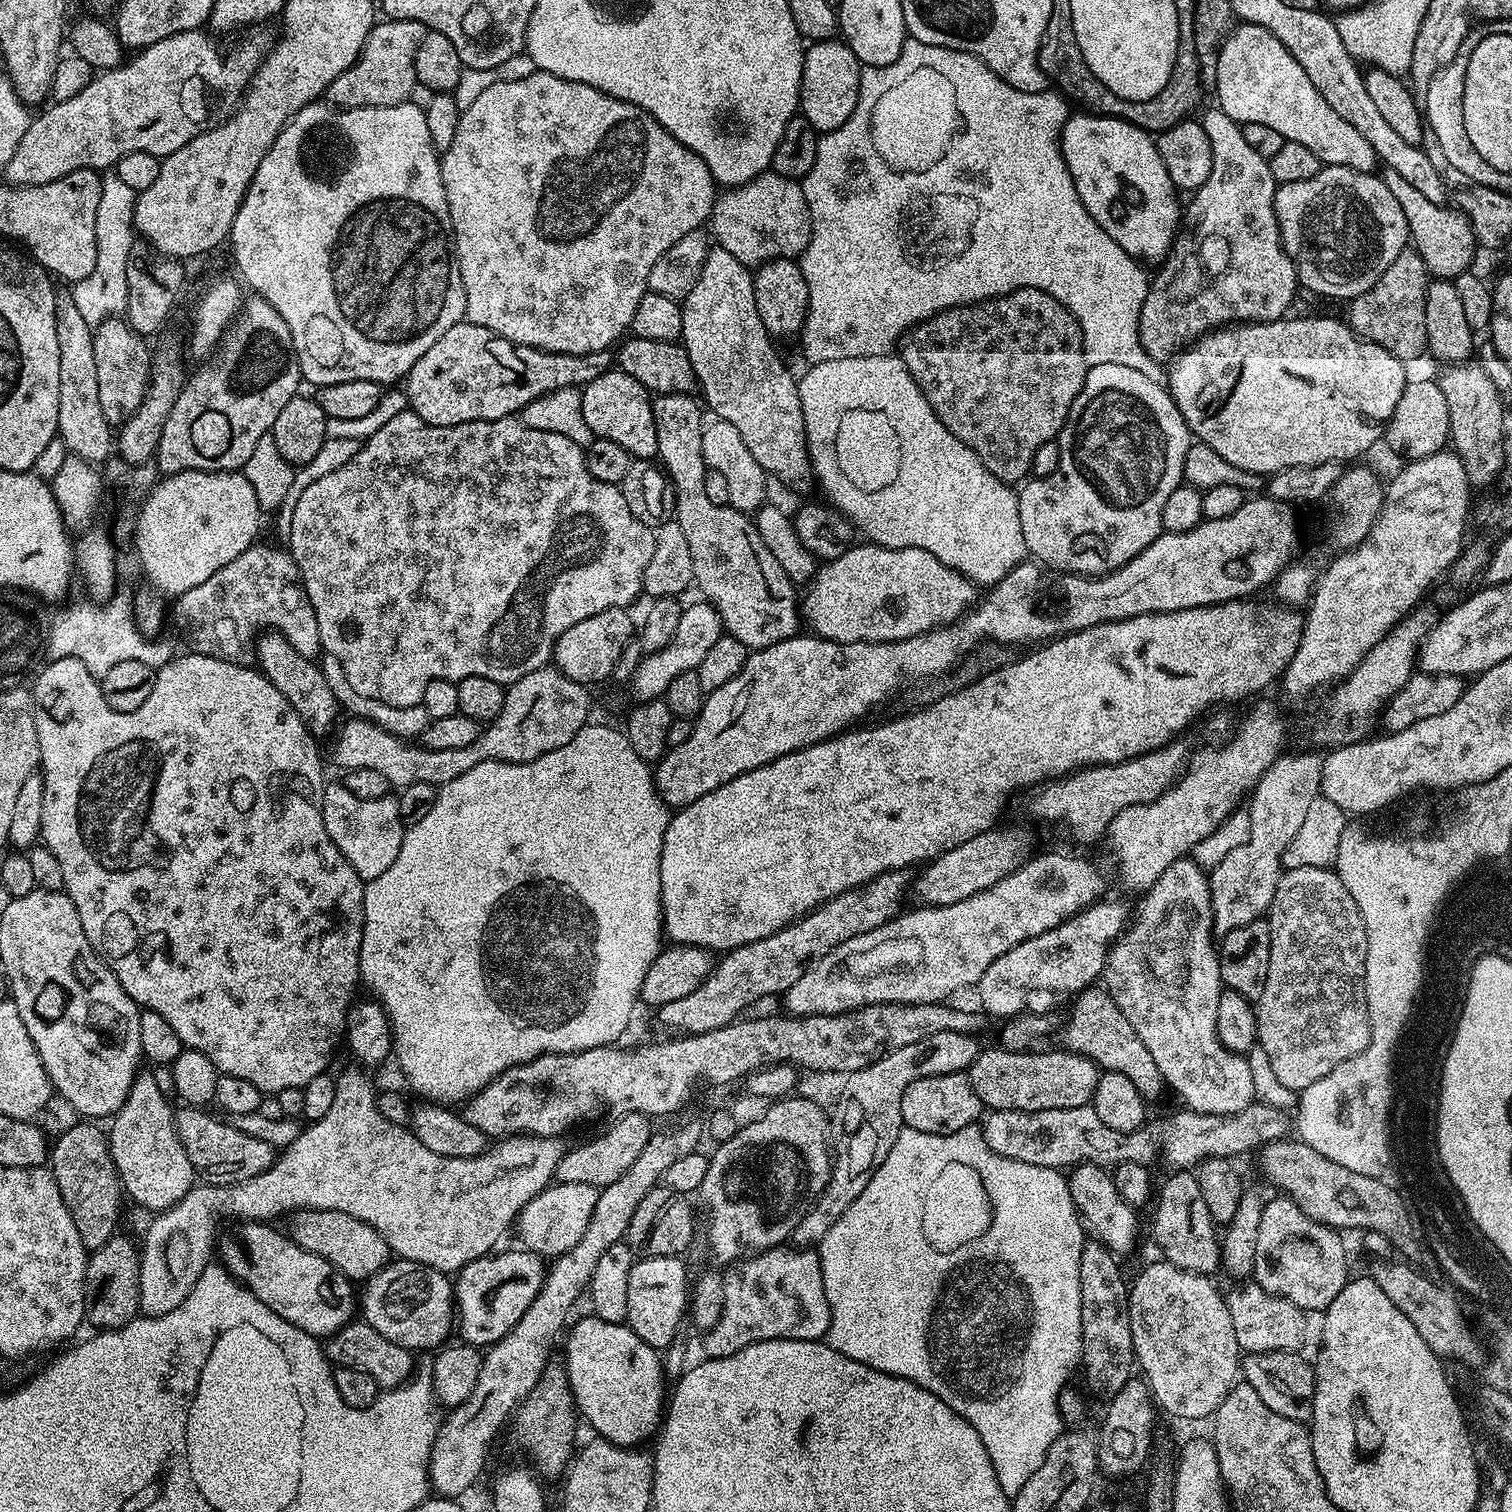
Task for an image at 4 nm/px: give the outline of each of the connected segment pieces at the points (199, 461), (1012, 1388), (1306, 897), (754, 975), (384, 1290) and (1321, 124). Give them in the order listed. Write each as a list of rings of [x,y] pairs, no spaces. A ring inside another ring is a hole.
[[[253,295],[252,300],[245,299],[240,305],[240,312],[232,319],[232,324],[224,332],[224,336],[220,339],[219,345],[215,353],[203,361],[204,364],[196,373],[187,377],[182,394],[178,394],[178,402],[174,402],[174,410],[170,410],[170,418],[166,418],[166,426],[162,426],[162,438],[156,447],[156,455],[154,464],[161,468],[161,473],[171,474],[174,472],[234,472],[243,469],[248,460],[254,454],[254,446],[258,446],[258,438],[269,435],[271,433],[274,422],[278,418],[278,414],[286,406],[286,402],[290,402],[290,398],[294,398],[300,391],[302,385],[302,377],[300,367],[296,361],[296,355],[292,349],[292,335],[286,326],[286,322],[282,322],[282,314],[278,314],[278,310],[274,310],[274,306],[270,306],[270,302],[266,302],[262,297]]]
[[[971,1124],[962,1130],[951,1132],[945,1136],[926,1134],[922,1130],[914,1130],[905,1126],[900,1129],[898,1138],[894,1138],[894,1146],[890,1146],[890,1154],[886,1154],[882,1166],[878,1166],[878,1170],[874,1170],[870,1182],[866,1182],[866,1190],[862,1190],[862,1194],[858,1194],[858,1198],[854,1198],[854,1202],[850,1202],[846,1214],[842,1214],[842,1218],[838,1218],[838,1222],[834,1222],[834,1226],[830,1226],[830,1230],[826,1230],[826,1234],[819,1242],[818,1251],[820,1253],[820,1265],[822,1266],[822,1286],[826,1286],[826,1302],[830,1308],[830,1326],[828,1327],[826,1342],[834,1350],[838,1350],[838,1354],[846,1354],[846,1358],[854,1358],[854,1362],[862,1362],[874,1370],[885,1372],[891,1376],[906,1378],[910,1382],[930,1390],[930,1394],[942,1398],[942,1402],[946,1402],[946,1406],[950,1406],[950,1410],[964,1416],[966,1422],[970,1422],[970,1426],[974,1426],[974,1430],[978,1430],[978,1438],[982,1438],[982,1446],[986,1446],[986,1450],[990,1454],[990,1462],[998,1474],[998,1484],[1002,1486],[1005,1496],[1014,1497],[1018,1494],[1018,1490],[1022,1490],[1022,1486],[1026,1486],[1026,1481],[1034,1475],[1034,1470],[1038,1470],[1038,1466],[1042,1466],[1042,1458],[1046,1458],[1046,1450],[1050,1450],[1052,1443],[1060,1437],[1062,1421],[1059,1414],[1059,1394],[1071,1381],[1068,1379],[1071,1378],[1072,1371],[1076,1367],[1077,1371],[1082,1364],[1082,1290],[1079,1288],[1079,1259],[1085,1241],[1086,1228],[1074,1206],[1063,1171],[1018,1162],[1006,1158],[1002,1154],[996,1154],[994,1150],[990,1150],[990,1146],[984,1141],[983,1131],[976,1124]]]
[[[1318,866],[1281,871],[1266,919],[1270,926],[1270,971],[1266,973],[1266,990],[1262,990],[1262,998],[1254,1004],[1256,1038],[1273,1078],[1293,1094],[1299,1094],[1310,1082],[1326,1078],[1334,1066],[1370,1046],[1372,1027],[1364,993],[1366,926],[1358,902],[1350,898],[1350,890],[1342,886],[1339,874],[1331,867]]]
[[[889,870],[882,875],[876,876],[868,884],[862,884],[858,888],[851,888],[849,892],[843,892],[841,896],[835,896],[828,900],[819,908],[813,908],[807,916],[800,917],[799,920],[793,920],[791,924],[786,925],[782,930],[767,936],[765,940],[750,942],[746,946],[731,948],[729,952],[723,953],[715,961],[714,967],[708,973],[706,982],[698,986],[698,990],[686,994],[686,998],[678,998],[675,1002],[666,1002],[666,1006],[655,1009],[654,1016],[664,1028],[669,1028],[672,1034],[687,1034],[697,1036],[710,1030],[724,1028],[727,1024],[733,1023],[741,1015],[743,1008],[751,1006],[755,1000],[760,1000],[763,996],[776,996],[788,992],[798,978],[811,966],[817,964],[834,946],[842,946],[842,942],[847,942],[849,938],[858,938],[858,934],[866,934],[878,926],[882,926],[886,921],[892,919],[901,911],[900,899],[904,896],[904,891],[909,891],[910,878],[909,873],[904,870]]]
[[[393,1259],[363,1285],[364,1293],[358,1296],[358,1312],[363,1323],[368,1324],[382,1338],[390,1338],[390,1342],[398,1342],[398,1346],[419,1350],[432,1348],[436,1350],[445,1343],[448,1335],[454,1332],[454,1284],[445,1273],[422,1266],[418,1262]]]
[[[1240,22],[1223,40],[1220,57],[1216,60],[1216,96],[1220,99],[1217,100],[1218,107],[1230,114],[1230,118],[1234,118],[1237,124],[1243,126],[1258,122],[1262,126],[1270,126],[1273,130],[1278,130],[1278,134],[1282,134],[1285,140],[1302,142],[1306,150],[1314,150],[1314,154],[1324,166],[1337,164],[1359,172],[1372,172],[1377,167],[1374,146],[1370,146],[1370,142],[1366,142],[1366,138],[1362,138],[1362,134],[1358,134],[1358,130],[1354,130],[1350,122],[1338,118],[1335,110],[1327,104],[1326,98],[1322,98],[1322,94],[1314,90],[1314,82],[1306,78],[1306,70],[1298,66],[1290,50],[1286,50],[1286,46],[1282,46],[1282,42],[1278,42],[1278,38],[1274,38],[1268,28]]]

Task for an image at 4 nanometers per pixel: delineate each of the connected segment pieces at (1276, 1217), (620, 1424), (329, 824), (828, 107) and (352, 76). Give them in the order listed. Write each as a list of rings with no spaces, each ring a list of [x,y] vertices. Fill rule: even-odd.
[[[1276,1194],[1276,1197],[1265,1203],[1262,1210],[1262,1222],[1258,1222],[1258,1246],[1254,1246],[1254,1270],[1251,1279],[1266,1294],[1286,1298],[1294,1302],[1306,1314],[1323,1313],[1325,1308],[1342,1294],[1344,1287],[1348,1285],[1350,1273],[1348,1273],[1348,1252],[1340,1241],[1341,1233],[1335,1228],[1329,1228],[1326,1224],[1320,1224],[1314,1218],[1310,1218],[1288,1196]]]
[[[585,1314],[576,1325],[571,1325],[567,1333],[568,1345],[564,1348],[562,1367],[568,1372],[568,1385],[577,1413],[593,1428],[601,1440],[609,1440],[624,1448],[643,1445],[643,1440],[651,1441],[657,1435],[662,1423],[662,1413],[666,1408],[666,1377],[662,1356],[657,1349],[650,1347],[627,1323],[602,1322],[602,1318]]]
[[[329,783],[322,798],[322,822],[334,846],[338,846],[340,853],[365,882],[390,870],[394,858],[398,858],[398,850],[402,850],[406,825],[400,816],[400,801],[395,795],[389,794],[373,800],[354,798],[354,794],[350,794],[343,783]]]
[[[833,38],[809,43],[804,49],[799,115],[806,117],[817,133],[838,130],[838,126],[842,126],[842,122],[846,122],[846,118],[854,114],[854,106],[860,93],[861,71],[860,59],[843,39]]]
[[[381,19],[373,24],[364,49],[349,68],[329,86],[327,103],[342,108],[381,108],[398,106],[411,97],[416,83],[414,58],[426,29],[422,22],[413,20]]]

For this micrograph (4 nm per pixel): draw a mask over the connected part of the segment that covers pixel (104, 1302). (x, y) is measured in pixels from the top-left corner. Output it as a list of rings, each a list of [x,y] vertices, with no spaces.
[[[117,1234],[111,1236],[100,1248],[91,1249],[88,1265],[86,1266],[86,1278],[84,1279],[84,1315],[87,1323],[93,1324],[93,1329],[107,1330],[121,1328],[130,1321],[136,1319],[140,1312],[140,1249],[137,1241],[130,1237]]]

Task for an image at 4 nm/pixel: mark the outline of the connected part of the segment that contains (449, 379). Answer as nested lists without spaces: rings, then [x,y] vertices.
[[[461,322],[450,326],[450,330],[446,330],[446,334],[442,334],[442,338],[438,338],[438,342],[434,342],[434,346],[430,346],[430,350],[426,350],[418,362],[414,362],[406,377],[407,403],[410,411],[418,414],[418,418],[430,426],[458,426],[462,422],[515,417],[539,396],[563,388],[583,389],[584,385],[594,382],[594,378],[609,371],[613,364],[613,353],[608,350],[594,354],[543,352],[537,348],[512,344],[506,338],[486,330],[486,326]]]

